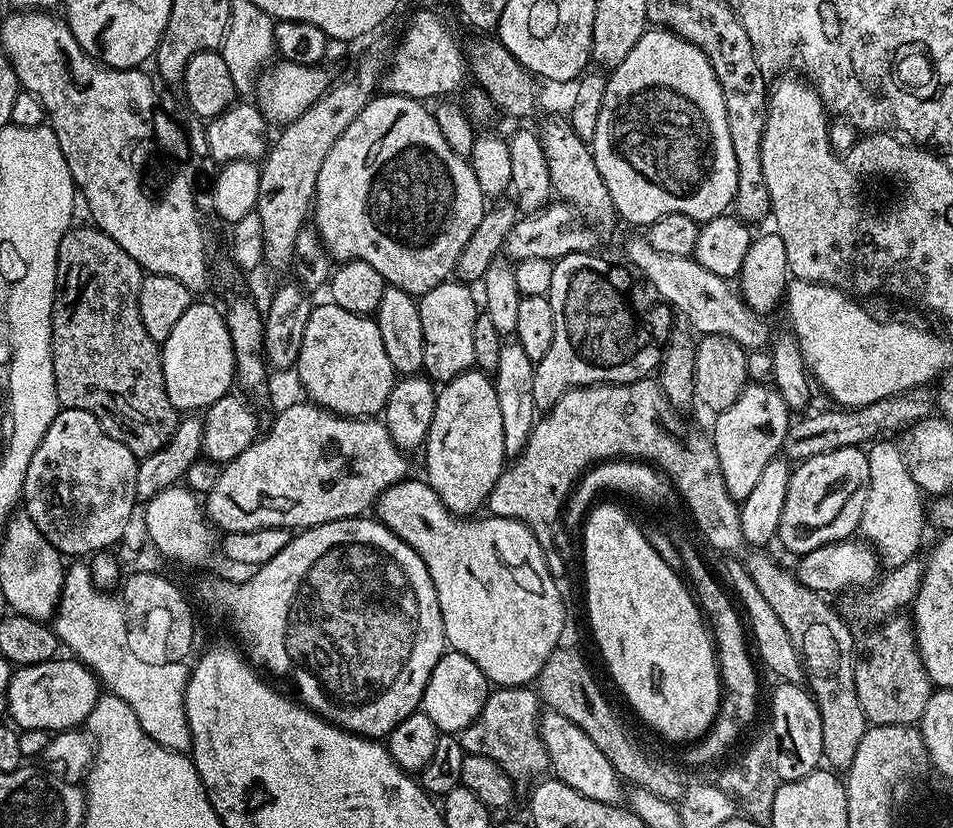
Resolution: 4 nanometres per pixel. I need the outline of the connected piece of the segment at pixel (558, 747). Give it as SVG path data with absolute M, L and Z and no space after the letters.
M548 710L540 717L540 737L548 751L548 763L555 779L566 782L578 794L586 794L586 798L594 798L598 802L620 804L625 799L625 789L622 790L622 781L610 758L590 742L590 734L578 730L570 718L562 718L562 714Z

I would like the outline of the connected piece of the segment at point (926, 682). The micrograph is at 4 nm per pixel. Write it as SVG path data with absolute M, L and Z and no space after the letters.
M904 614L894 615L875 628L878 629L863 638L861 646L859 643L854 656L854 682L858 702L861 703L862 710L871 725L915 725L919 723L925 712L926 702L929 701L934 691L933 682L926 674L920 652L917 650L915 628L911 619Z

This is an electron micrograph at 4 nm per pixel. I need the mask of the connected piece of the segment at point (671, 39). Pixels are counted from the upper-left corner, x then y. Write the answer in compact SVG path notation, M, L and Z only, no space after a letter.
M659 26L645 31L642 38L622 58L617 68L611 69L605 86L605 97L602 98L601 113L598 114L597 128L590 141L590 151L594 162L598 166L598 174L602 174L602 182L606 182L606 190L610 190L612 205L616 207L616 216L624 219L628 224L647 226L666 214L686 214L690 218L701 222L713 220L715 216L725 215L733 207L738 190L738 158L734 158L734 142L730 140L730 126L726 116L726 98L706 54L689 40L684 40L674 32Z

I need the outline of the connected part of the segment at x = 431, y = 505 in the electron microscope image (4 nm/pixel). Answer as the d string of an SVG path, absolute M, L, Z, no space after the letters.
M402 479L394 486L387 488L381 496L377 496L374 505L374 516L381 524L385 524L394 535L402 538L402 542L406 542L406 546L413 548L418 554L418 558L422 558L422 562L434 582L434 590L438 594L438 606L440 607L442 622L444 623L444 639L447 647L451 651L461 652L467 658L470 658L470 661L474 662L474 665L482 670L482 674L493 685L506 688L519 688L531 685L536 677L540 675L542 666L548 661L550 654L561 643L560 635L564 632L564 600L560 597L559 586L556 585L559 584L557 577L552 575L552 571L548 568L548 563L544 557L546 549L540 545L535 534L521 520L491 514L484 514L479 518L454 516L452 511L440 501L438 494L428 483L423 479L412 479Z

